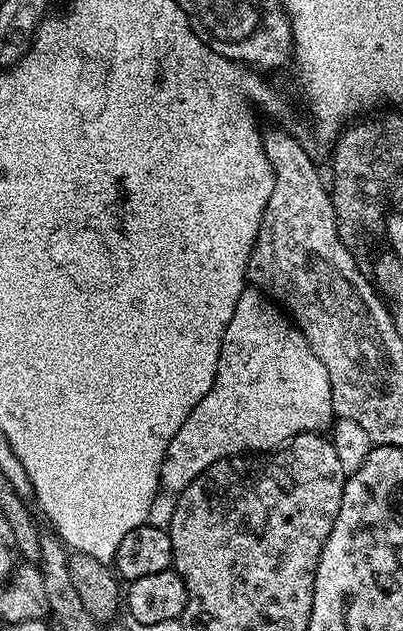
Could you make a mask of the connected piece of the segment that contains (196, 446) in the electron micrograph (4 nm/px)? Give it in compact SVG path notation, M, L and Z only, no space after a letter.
M248 287L240 295L240 299L236 299L236 311L232 311L232 319L224 331L224 339L220 347L220 359L214 367L214 382L212 383L212 387L206 390L204 399L200 399L200 403L196 403L192 415L188 415L188 419L184 419L180 431L176 431L176 435L168 443L166 454L162 460L162 466L158 468L157 480L162 480L161 488L165 492L177 495L182 492L184 487L188 487L188 483L192 483L192 479L196 479L204 471L208 471L208 467L212 467L212 463L216 463L220 459L239 455L257 455L263 451L277 450L279 447L293 441L294 437L301 433L322 433L329 430L335 417L336 414L332 407L332 383L328 383L328 371L324 371L324 363L320 363L320 359L316 359L316 355L312 351L312 347L302 333L302 330L261 289Z

